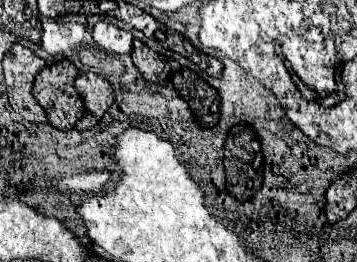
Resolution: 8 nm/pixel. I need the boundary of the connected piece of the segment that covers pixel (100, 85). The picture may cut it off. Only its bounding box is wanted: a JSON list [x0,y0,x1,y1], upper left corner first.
[74,72,106,130]

